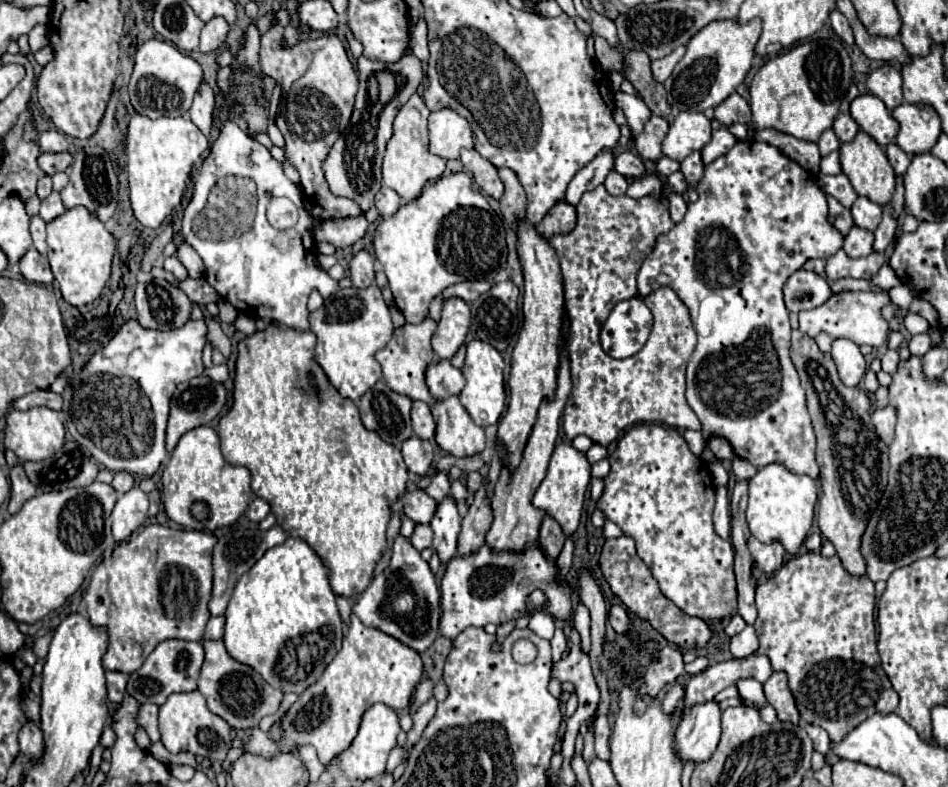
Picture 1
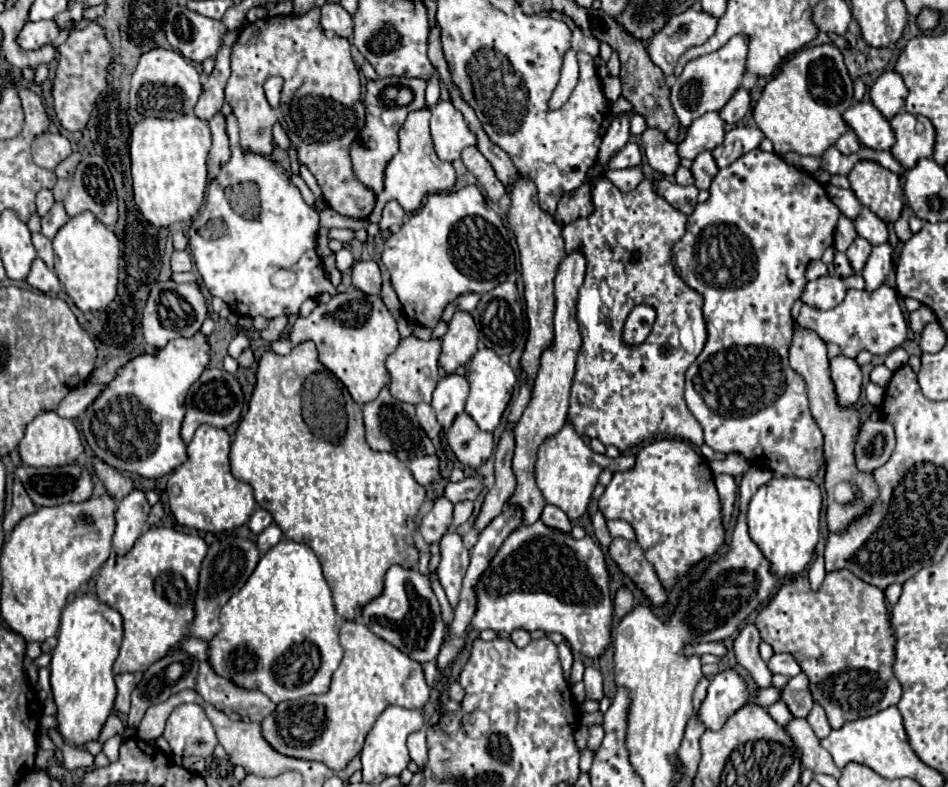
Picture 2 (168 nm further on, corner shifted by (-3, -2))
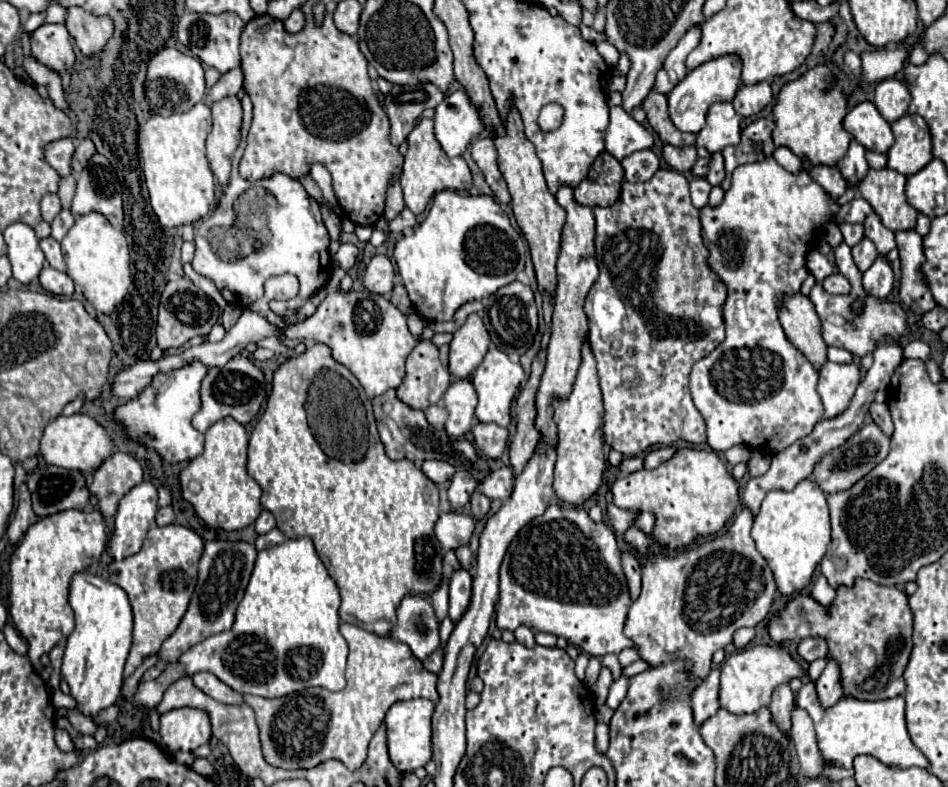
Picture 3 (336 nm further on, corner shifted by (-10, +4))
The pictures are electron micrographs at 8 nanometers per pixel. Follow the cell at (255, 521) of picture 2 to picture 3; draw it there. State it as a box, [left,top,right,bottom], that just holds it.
[255,511,275,535]

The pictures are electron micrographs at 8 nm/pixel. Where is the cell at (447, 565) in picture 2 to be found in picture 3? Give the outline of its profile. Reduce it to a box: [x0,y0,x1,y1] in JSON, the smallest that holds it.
[449,569,471,625]

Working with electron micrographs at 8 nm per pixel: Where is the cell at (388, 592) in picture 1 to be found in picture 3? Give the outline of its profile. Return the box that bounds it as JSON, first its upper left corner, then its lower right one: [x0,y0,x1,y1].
[391,595,439,661]

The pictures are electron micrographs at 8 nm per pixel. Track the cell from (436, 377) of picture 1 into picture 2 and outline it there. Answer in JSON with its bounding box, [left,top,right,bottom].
[432,373,468,429]

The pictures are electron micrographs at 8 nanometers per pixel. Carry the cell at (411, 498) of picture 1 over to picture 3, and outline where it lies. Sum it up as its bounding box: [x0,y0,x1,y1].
[435,513,475,551]

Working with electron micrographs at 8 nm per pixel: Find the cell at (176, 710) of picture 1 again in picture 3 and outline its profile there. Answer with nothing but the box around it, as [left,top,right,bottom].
[159,709,211,751]

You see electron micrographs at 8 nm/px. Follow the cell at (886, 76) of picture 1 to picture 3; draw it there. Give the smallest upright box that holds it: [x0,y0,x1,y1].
[875,79,909,123]

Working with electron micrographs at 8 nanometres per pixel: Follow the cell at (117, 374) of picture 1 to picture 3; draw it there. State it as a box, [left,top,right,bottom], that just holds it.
[115,361,207,463]

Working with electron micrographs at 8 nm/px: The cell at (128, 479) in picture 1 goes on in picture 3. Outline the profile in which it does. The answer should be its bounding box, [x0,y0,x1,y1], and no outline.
[89,453,143,521]

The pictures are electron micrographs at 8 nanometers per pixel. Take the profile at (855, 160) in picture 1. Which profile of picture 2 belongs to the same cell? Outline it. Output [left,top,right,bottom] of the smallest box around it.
[848,159,904,221]

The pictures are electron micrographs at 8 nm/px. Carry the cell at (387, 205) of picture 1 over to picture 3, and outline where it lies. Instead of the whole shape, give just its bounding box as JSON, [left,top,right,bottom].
[389,209,417,233]

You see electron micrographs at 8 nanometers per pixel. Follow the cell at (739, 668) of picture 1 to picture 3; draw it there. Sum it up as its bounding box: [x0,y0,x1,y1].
[797,637,827,663]

